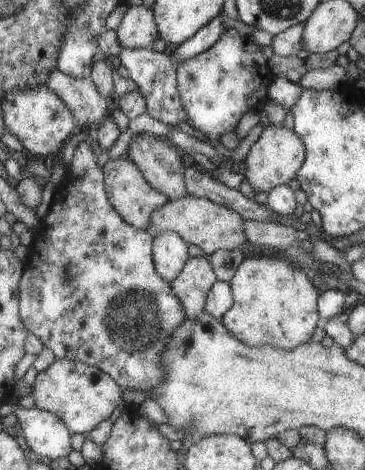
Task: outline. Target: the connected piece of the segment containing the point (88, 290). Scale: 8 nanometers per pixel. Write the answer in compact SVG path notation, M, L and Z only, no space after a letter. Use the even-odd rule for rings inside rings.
M80 141L74 147L71 160L70 165L67 167L65 179L53 191L46 215L42 217L40 226L33 231L30 252L25 259L27 264L26 270L22 274L18 287L19 317L29 334L40 339L43 347L50 349L55 359L68 359L69 361L81 362L82 364L96 367L99 371L106 372L120 388L129 386L132 387L132 391L145 393L146 389L160 385L162 379L164 379L164 371L160 367L160 355L164 347L167 347L172 331L175 331L176 327L179 327L180 323L185 321L183 307L179 303L178 297L172 292L171 285L166 280L160 279L155 271L154 257L152 256L154 237L148 234L146 230L135 229L127 225L126 221L119 216L119 213L112 208L106 193L103 169L96 164L96 157L89 145L86 145L84 141Z

